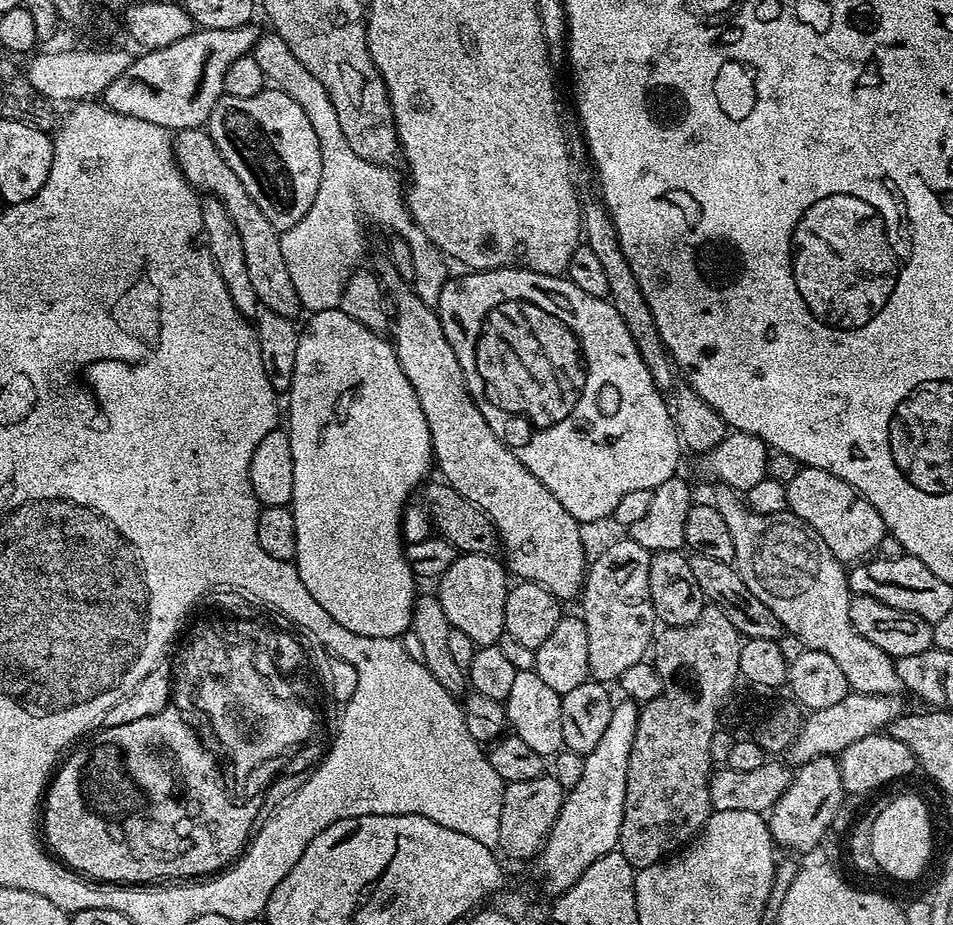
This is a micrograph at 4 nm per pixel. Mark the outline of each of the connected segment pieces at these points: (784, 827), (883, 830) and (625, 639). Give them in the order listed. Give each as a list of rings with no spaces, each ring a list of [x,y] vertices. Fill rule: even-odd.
[[[819,756],[810,762],[799,765],[795,769],[792,782],[786,794],[782,794],[782,798],[778,798],[778,802],[767,813],[768,829],[772,835],[773,841],[781,849],[789,848],[792,852],[808,852],[811,848],[816,848],[820,844],[820,839],[828,832],[828,827],[836,820],[836,811],[844,804],[846,793],[844,783],[840,777],[840,762],[836,756]]]
[[[896,796],[881,812],[874,815],[874,830],[870,830],[870,850],[878,861],[883,875],[893,876],[896,880],[916,880],[928,868],[932,860],[932,816],[928,804],[920,796]]]
[[[621,538],[613,544],[608,544],[586,569],[586,575],[582,585],[582,601],[584,609],[582,615],[586,622],[586,639],[588,653],[590,654],[590,666],[588,675],[591,679],[601,682],[616,682],[634,662],[645,659],[649,655],[657,635],[658,617],[652,599],[650,598],[650,558],[652,553],[646,551],[638,542]]]

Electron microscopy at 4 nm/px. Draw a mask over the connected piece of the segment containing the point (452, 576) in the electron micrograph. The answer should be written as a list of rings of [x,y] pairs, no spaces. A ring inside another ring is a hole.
[[[466,552],[457,555],[456,561],[442,574],[438,581],[438,595],[442,602],[442,611],[445,612],[448,623],[452,627],[462,630],[478,646],[499,644],[500,637],[505,635],[504,619],[506,618],[506,598],[510,587],[510,576],[505,565],[496,561],[497,557],[483,552]]]

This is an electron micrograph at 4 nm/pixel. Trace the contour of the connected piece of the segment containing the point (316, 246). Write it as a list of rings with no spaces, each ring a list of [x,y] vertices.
[[[275,34],[261,35],[260,41],[256,43],[250,55],[258,62],[258,66],[262,66],[262,74],[265,78],[280,91],[290,94],[290,98],[294,98],[294,102],[304,106],[309,116],[312,117],[312,125],[320,139],[322,182],[318,186],[314,206],[310,206],[310,210],[306,210],[306,214],[297,224],[279,233],[284,263],[286,263],[286,269],[290,273],[292,284],[298,292],[301,305],[310,312],[321,312],[339,305],[346,281],[359,265],[357,263],[364,254],[363,220],[368,220],[376,224],[385,224],[386,227],[396,232],[394,234],[397,237],[407,242],[412,252],[412,260],[414,260],[413,288],[422,302],[437,307],[441,300],[442,288],[444,288],[445,282],[450,279],[450,272],[447,268],[449,265],[440,249],[430,242],[430,238],[426,238],[426,232],[414,222],[408,210],[402,184],[396,181],[395,174],[391,172],[393,169],[358,158],[358,154],[354,154],[354,150],[350,150],[342,130],[330,115],[332,104],[330,94],[326,94],[326,86],[322,86],[322,82],[318,82],[318,78],[314,78],[314,74],[310,74],[310,70],[306,70],[306,66],[302,66],[302,62],[298,62],[298,58],[294,58],[294,54],[290,54],[286,42],[282,42],[280,36]]]

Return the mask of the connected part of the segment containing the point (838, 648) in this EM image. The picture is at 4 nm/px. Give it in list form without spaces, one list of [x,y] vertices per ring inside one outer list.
[[[719,482],[713,483],[712,493],[706,496],[706,502],[722,514],[726,527],[730,530],[730,538],[734,538],[734,567],[736,573],[746,582],[746,590],[763,602],[778,618],[785,633],[802,638],[805,648],[813,648],[822,654],[830,654],[842,674],[846,674],[849,689],[862,694],[875,696],[894,696],[901,691],[900,675],[893,657],[887,656],[874,642],[862,638],[858,630],[850,622],[850,602],[853,593],[848,590],[848,572],[845,565],[834,554],[830,554],[830,546],[822,542],[820,535],[809,524],[798,519],[793,512],[783,511],[776,514],[762,514],[749,508],[741,493]]]

